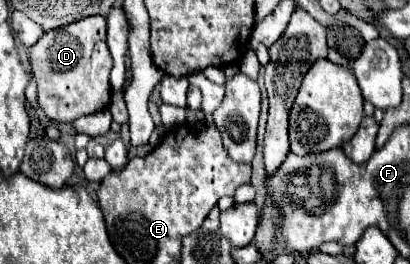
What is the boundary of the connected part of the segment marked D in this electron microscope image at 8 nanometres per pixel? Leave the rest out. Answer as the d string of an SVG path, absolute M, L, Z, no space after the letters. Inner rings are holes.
M86 17L70 25L62 25L58 29L46 31L36 45L30 47L28 53L30 71L38 85L38 101L44 113L54 123L72 123L78 117L92 115L98 111L104 111L110 107L110 69L112 69L112 57L106 49L106 19L104 17Z

